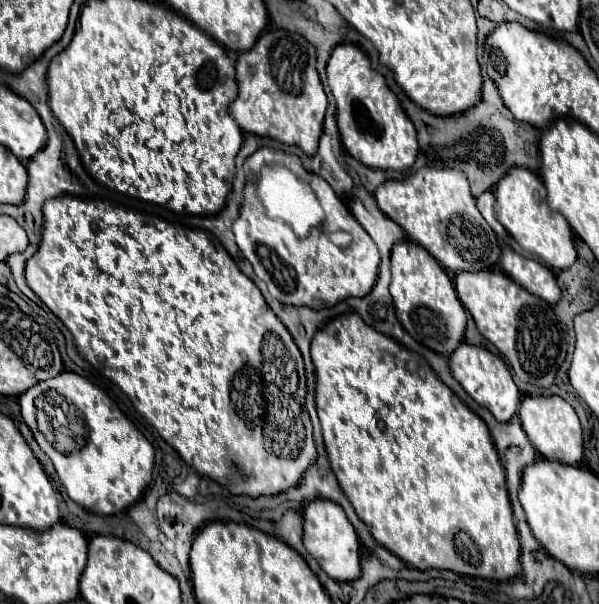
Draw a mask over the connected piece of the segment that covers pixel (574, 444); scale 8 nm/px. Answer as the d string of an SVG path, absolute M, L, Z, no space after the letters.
M525 396L519 406L519 418L535 450L547 458L563 464L579 464L583 458L583 436L581 424L571 404L561 396Z

